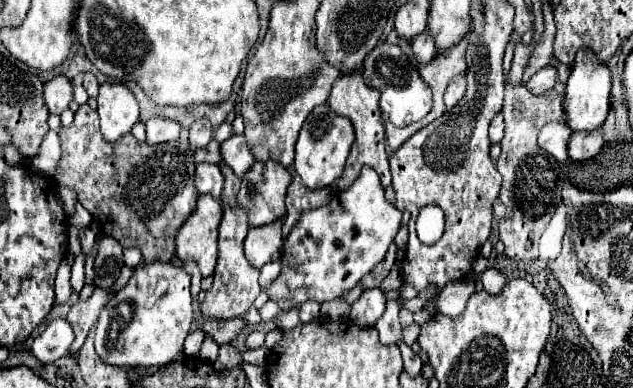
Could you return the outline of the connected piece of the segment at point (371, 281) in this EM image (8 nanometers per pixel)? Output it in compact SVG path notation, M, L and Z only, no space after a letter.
M395 242L389 246L389 250L387 250L387 254L385 254L385 258L361 280L361 284L365 286L365 288L379 288L381 286L381 282L383 282L383 278L389 274L389 270L391 270L391 266L393 266L393 262L395 262L395 252L397 252L397 246L395 246Z

